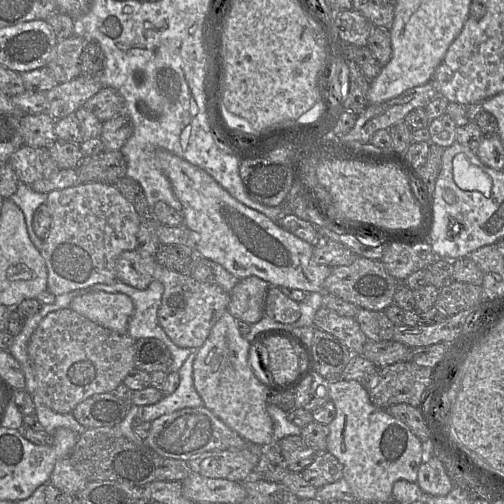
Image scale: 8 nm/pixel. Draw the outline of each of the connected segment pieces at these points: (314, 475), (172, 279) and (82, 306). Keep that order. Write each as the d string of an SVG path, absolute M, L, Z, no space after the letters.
M318 452L314 461L300 472L312 486L318 488L343 477L343 466L330 452Z
M156 265L154 280L164 286L161 305L157 312L160 326L170 340L181 348L199 349L214 324L228 310L230 292L226 292L216 283L203 283L195 280L190 273L181 273Z
M93 292L74 298L69 308L100 326L126 334L134 313L132 299L122 293Z

